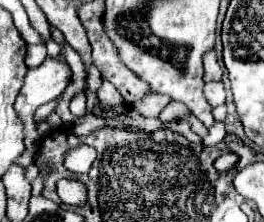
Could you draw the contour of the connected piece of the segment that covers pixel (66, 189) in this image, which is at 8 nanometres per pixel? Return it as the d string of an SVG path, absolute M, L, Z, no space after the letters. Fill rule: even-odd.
M61 179L57 183L57 195L63 203L67 205L83 205L85 203L85 195L83 195L83 187L79 185L79 181L75 179Z

